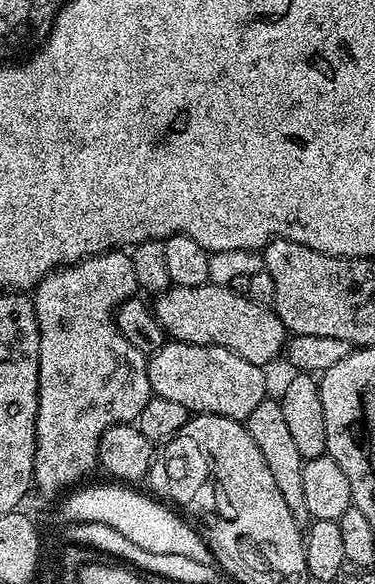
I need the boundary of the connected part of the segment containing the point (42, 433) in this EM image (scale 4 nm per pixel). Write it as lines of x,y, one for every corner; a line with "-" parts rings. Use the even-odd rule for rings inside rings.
122,248
92,254
83,262
53,270
33,287
34,311
40,332
33,485
42,494
61,495
86,480
81,478
88,477
98,466
100,436
113,426
137,423
140,412
144,412
144,404
148,404
152,396
148,384
147,355
132,348
132,344
120,336
120,328
116,328
114,323
114,311
119,304
138,293
132,260

